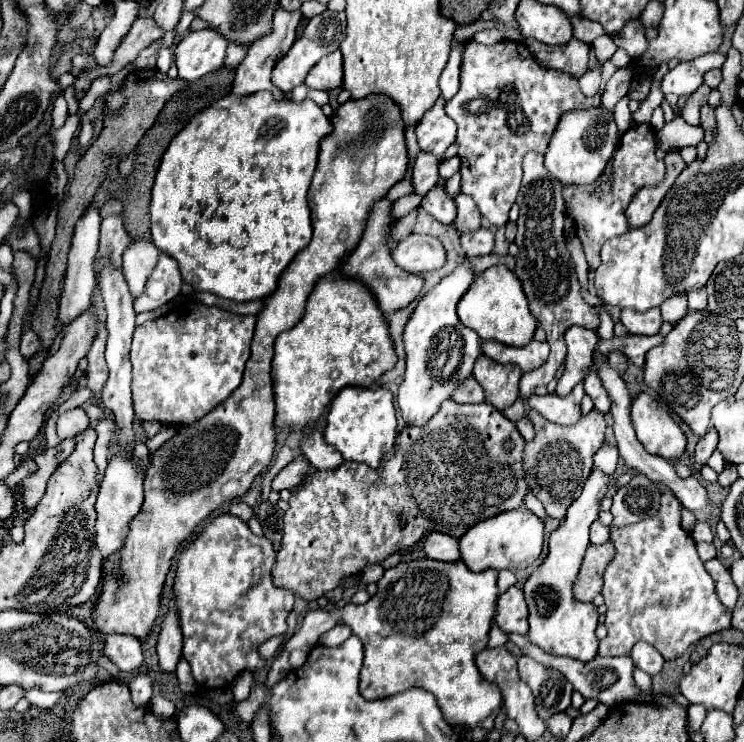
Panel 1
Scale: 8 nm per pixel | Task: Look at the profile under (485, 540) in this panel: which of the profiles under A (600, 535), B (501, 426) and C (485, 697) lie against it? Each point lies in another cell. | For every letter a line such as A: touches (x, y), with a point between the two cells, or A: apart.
A: apart
B: touches (486, 519)
C: touches (476, 571)

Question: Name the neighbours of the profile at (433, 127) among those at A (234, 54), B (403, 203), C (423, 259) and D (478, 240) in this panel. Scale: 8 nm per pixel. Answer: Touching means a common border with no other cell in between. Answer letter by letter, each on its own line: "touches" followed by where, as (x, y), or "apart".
A: apart
B: apart
C: apart
D: apart

